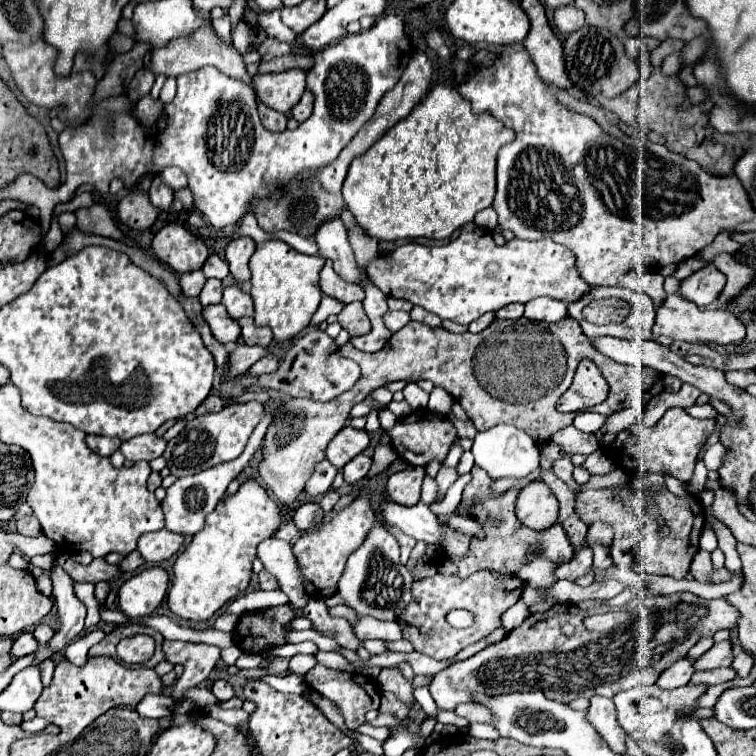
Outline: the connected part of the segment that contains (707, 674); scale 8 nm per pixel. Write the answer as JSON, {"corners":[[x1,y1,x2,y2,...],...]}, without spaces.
{"corners":[[718,668,712,669,712,671,704,671,704,673,694,673,692,675,692,685,706,685,706,687,712,687,712,685,718,685,718,683,724,683,735,678,735,671,731,668]]}

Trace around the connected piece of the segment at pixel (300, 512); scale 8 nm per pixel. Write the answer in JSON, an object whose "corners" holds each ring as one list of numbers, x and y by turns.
{"corners":[[308,501,308,503,302,503,302,505,294,511,294,517,292,517,292,519,294,519,294,523,296,523,296,527,298,527,300,531,306,531,308,527,320,523,322,517,324,517,324,513,322,513,320,505]]}

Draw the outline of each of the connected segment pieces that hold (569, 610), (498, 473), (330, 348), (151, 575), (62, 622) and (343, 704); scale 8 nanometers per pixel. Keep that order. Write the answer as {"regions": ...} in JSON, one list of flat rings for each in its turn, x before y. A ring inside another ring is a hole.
{"regions":[[[692,593,644,599,650,599,650,609,634,599,636,609,630,613,636,615,636,621,628,621,632,625,622,623,606,633,590,633,582,625,584,617,596,613,596,609,582,611,576,605,552,605,544,613,534,613,502,641,436,673,430,683,432,699,438,709,454,711,456,705,472,701,476,693,494,697,512,691,542,691,560,703,570,703,576,697,590,699,592,695,614,697,624,689,636,687,638,681,650,683,652,677,656,681,658,675,684,657,698,639,712,637,720,629,734,629,740,619,738,609,724,599,706,601],[654,629,670,633,670,641,664,641]],[[496,425,488,431,482,431,474,437,472,445,474,453,474,463,482,467,490,477,502,479,502,477,528,477,532,471,540,467,540,447,536,441,530,441,530,437,516,429,514,425]],[[314,327,292,343,284,359,280,361,280,367,276,369,276,373,260,375,258,383,262,387,284,391,290,397,306,397,312,401,332,401,340,393,348,391,358,381,358,377,360,377,360,367,352,359,346,359,340,355,340,349,332,337,328,337,320,327]],[[148,567,122,583,118,589,118,605,132,619,146,617,162,603,166,587,168,573,162,567]],[[60,567,52,569,52,585,54,585,52,597,56,599,58,607,58,631,54,633,52,641,44,645,44,649,60,653,84,629,86,607,82,601,76,599,72,589,72,579]],[[316,663,304,675,304,679,314,691,328,697,342,709,350,729,358,729,364,723,364,715,370,709,378,709,380,693,368,691,364,677,338,673,336,669,328,669,322,663]]]}

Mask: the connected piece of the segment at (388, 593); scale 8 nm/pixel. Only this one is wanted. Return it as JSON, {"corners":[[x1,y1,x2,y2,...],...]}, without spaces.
{"corners":[[378,523,364,545,348,557,346,569,338,581,338,595,344,599,344,605,352,607,358,615,370,615,378,621,398,621,412,595,412,575,400,565,400,547,398,541]]}

